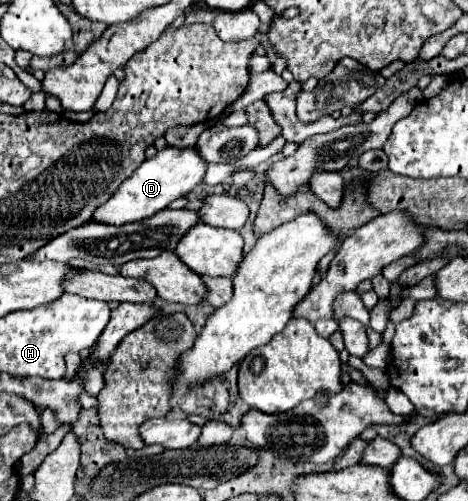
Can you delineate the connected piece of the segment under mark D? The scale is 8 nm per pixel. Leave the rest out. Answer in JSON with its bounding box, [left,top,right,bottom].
[93,145,207,225]

